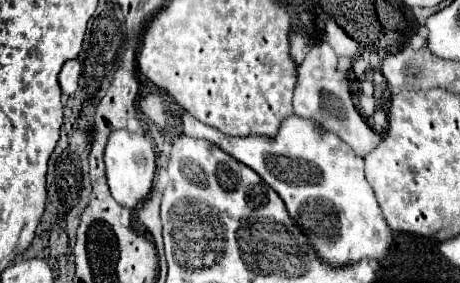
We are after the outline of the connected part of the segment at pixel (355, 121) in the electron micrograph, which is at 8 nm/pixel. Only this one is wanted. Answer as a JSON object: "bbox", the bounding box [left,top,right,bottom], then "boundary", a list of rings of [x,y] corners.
{"bbox":[293,42,381,156],"boundary":[[[325,42],[313,46],[297,70],[293,108],[295,108],[297,116],[307,118],[307,120],[315,120],[321,128],[337,134],[359,156],[369,154],[381,142],[381,136],[377,132],[373,132],[369,128],[369,124],[355,110],[351,90],[349,90],[349,80],[343,72],[337,70],[337,56],[335,56],[333,48]]]}

